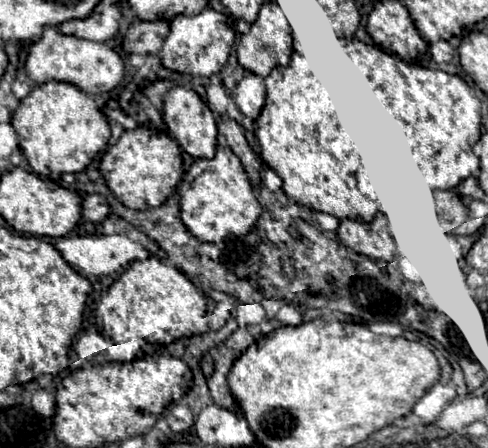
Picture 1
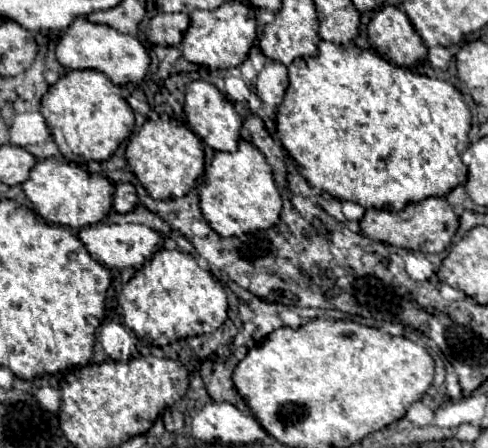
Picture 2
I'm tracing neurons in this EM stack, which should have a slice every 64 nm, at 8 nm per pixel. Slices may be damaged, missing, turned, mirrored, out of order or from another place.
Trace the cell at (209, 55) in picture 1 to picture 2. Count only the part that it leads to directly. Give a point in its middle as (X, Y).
(221, 38)

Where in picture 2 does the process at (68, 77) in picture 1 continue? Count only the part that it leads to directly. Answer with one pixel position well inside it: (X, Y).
(85, 46)

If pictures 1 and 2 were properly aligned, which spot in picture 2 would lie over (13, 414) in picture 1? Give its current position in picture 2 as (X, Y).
(17, 409)

